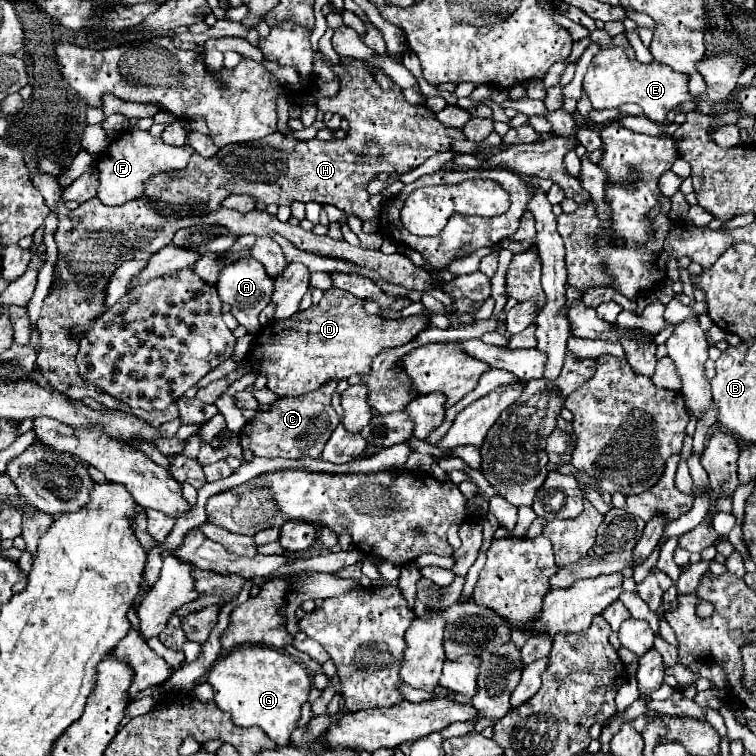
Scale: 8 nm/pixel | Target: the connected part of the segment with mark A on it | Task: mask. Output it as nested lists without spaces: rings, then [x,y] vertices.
[[[252,256],[240,258],[232,264],[226,264],[220,280],[218,280],[218,296],[222,302],[228,302],[232,306],[232,314],[234,318],[240,322],[240,326],[244,326],[248,332],[258,332],[260,324],[258,324],[258,314],[270,304],[270,298],[274,294],[274,282],[272,278],[266,274],[264,266],[254,260]]]

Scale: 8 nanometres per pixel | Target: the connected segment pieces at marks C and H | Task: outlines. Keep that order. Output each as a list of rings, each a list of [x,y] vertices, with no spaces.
[[[332,380],[310,394],[298,398],[282,398],[268,410],[260,410],[256,418],[248,422],[240,432],[242,448],[248,448],[254,452],[254,456],[262,458],[320,458],[322,446],[328,442],[330,434],[340,424],[340,418],[330,404],[334,390],[336,382]]]
[[[350,60],[342,62],[342,68],[346,74],[340,74],[340,90],[332,98],[322,98],[316,101],[319,111],[324,114],[331,112],[340,114],[349,122],[348,136],[344,140],[296,140],[292,136],[286,136],[282,132],[268,134],[266,138],[260,138],[258,142],[246,142],[246,144],[228,144],[218,150],[212,158],[202,158],[200,154],[192,154],[190,164],[184,170],[170,172],[170,174],[156,174],[146,182],[144,194],[150,196],[152,204],[162,210],[162,214],[206,214],[210,210],[218,210],[222,206],[222,200],[230,194],[250,194],[258,202],[264,204],[280,204],[290,206],[292,202],[318,202],[318,204],[332,204],[338,210],[342,210],[346,216],[358,216],[362,220],[378,218],[378,212],[368,202],[366,186],[378,172],[410,172],[424,164],[434,152],[446,152],[452,150],[454,140],[466,140],[462,130],[446,128],[442,126],[434,112],[422,104],[414,106],[406,102],[402,88],[394,86],[392,90],[380,88],[380,84],[374,80],[374,74],[364,66],[362,60]]]

